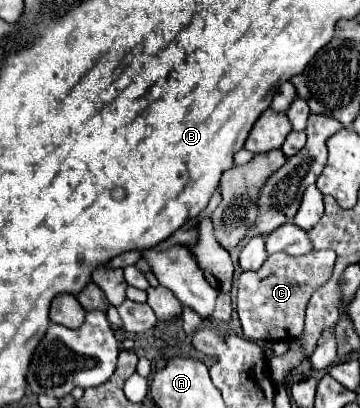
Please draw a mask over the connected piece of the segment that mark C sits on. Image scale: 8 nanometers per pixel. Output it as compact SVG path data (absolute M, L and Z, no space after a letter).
M313 250L305 256L271 254L259 270L243 272L237 292L237 314L243 326L243 334L253 342L291 340L299 336L303 332L309 298L331 278L333 266L335 252Z

